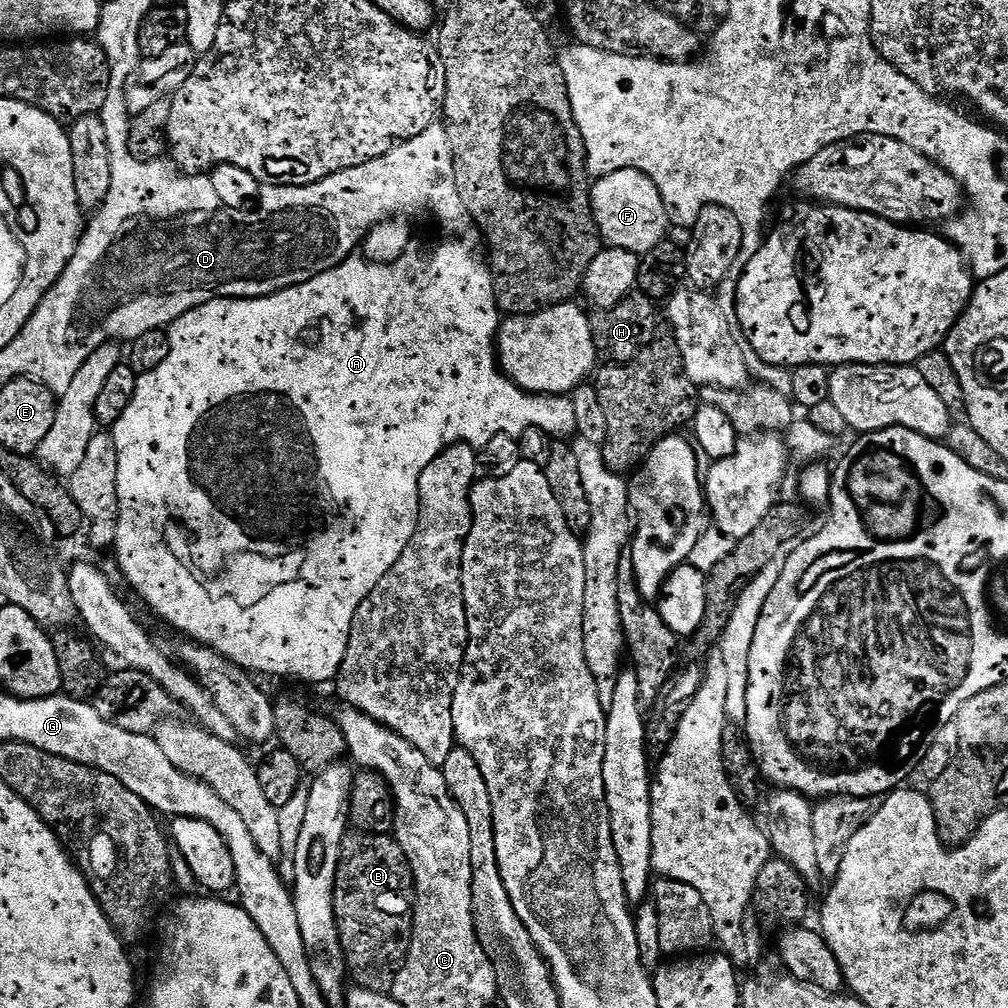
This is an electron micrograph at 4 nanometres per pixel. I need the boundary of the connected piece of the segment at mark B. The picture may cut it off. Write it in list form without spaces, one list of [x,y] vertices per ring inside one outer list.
[[[353,831],[345,836],[342,842],[342,854],[338,862],[338,874],[334,882],[334,918],[338,922],[338,934],[342,942],[342,950],[344,951],[344,963],[346,972],[349,977],[356,979],[355,983],[361,988],[370,990],[371,992],[391,993],[394,982],[398,978],[398,974],[402,970],[402,966],[408,957],[410,950],[410,942],[412,941],[412,905],[416,899],[416,889],[412,883],[412,867],[408,865],[406,854],[402,850],[402,846],[397,842],[395,835],[377,834],[375,832]]]

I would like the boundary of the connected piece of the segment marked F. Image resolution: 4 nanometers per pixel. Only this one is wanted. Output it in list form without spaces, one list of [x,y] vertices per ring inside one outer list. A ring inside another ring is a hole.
[[[633,168],[599,177],[591,185],[589,204],[597,231],[609,247],[627,249],[641,256],[659,247],[670,229],[668,210],[658,194],[658,188],[650,177]]]

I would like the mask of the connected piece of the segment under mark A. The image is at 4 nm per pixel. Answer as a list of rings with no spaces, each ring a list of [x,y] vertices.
[[[444,240],[436,244],[432,252],[414,252],[407,250],[400,258],[389,264],[375,264],[367,260],[363,255],[353,254],[347,260],[342,261],[338,267],[328,272],[318,274],[298,286],[290,286],[281,292],[275,292],[269,296],[255,296],[249,300],[211,300],[186,314],[182,314],[167,329],[168,341],[170,342],[170,354],[166,354],[166,362],[154,370],[143,373],[136,381],[134,398],[130,398],[130,406],[126,406],[126,414],[118,418],[116,424],[111,425],[110,431],[114,438],[114,446],[118,452],[118,506],[120,513],[116,519],[116,543],[114,553],[116,560],[120,563],[120,572],[128,579],[128,584],[169,624],[180,632],[185,632],[189,641],[197,644],[207,644],[218,654],[222,654],[230,662],[234,662],[240,668],[247,670],[249,674],[261,672],[264,676],[293,676],[296,680],[305,680],[308,684],[324,684],[335,681],[336,675],[340,673],[342,658],[346,658],[346,646],[350,642],[350,626],[354,622],[354,614],[358,606],[382,582],[382,578],[392,569],[394,562],[402,558],[402,550],[414,538],[416,523],[420,517],[420,491],[418,482],[422,478],[422,470],[438,458],[445,448],[452,444],[468,444],[479,450],[490,438],[498,434],[519,437],[523,431],[530,427],[538,427],[545,432],[549,438],[568,438],[576,432],[574,416],[574,400],[571,395],[562,396],[538,396],[535,392],[524,392],[512,380],[508,379],[498,367],[496,354],[496,334],[500,331],[502,313],[496,307],[494,298],[494,286],[492,285],[492,274],[487,263],[484,264],[463,244],[460,240]]]

